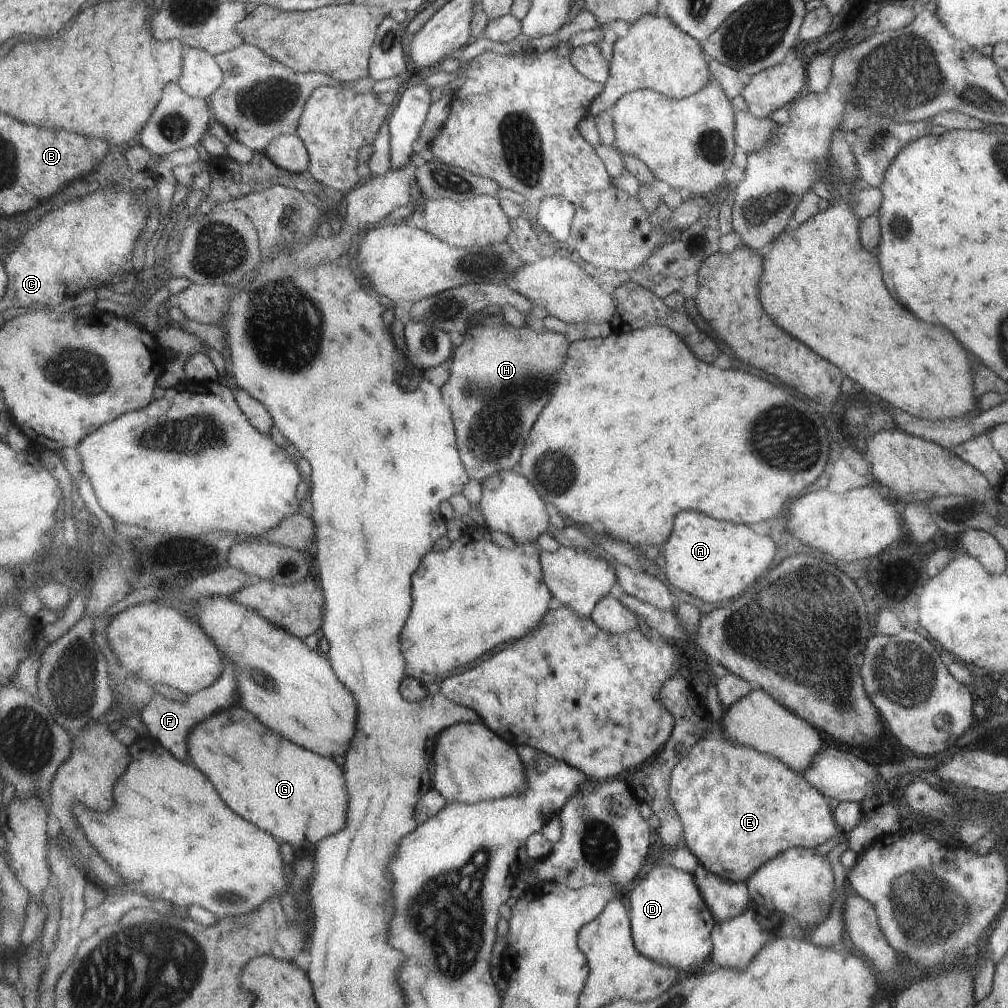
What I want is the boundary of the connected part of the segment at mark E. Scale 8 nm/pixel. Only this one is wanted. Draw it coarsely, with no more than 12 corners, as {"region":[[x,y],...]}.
{"region":[[719,721],[673,769],[685,846],[731,882],[839,831]]}

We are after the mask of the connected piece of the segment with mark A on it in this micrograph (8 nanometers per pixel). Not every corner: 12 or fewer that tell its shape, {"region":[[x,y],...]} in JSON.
{"region":[[677,516],[662,549],[676,589],[728,603],[775,544],[747,526]]}

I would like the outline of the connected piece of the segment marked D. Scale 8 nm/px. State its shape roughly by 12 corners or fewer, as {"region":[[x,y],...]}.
{"region":[[655,864],[629,895],[644,957],[691,974],[716,921],[694,875]]}

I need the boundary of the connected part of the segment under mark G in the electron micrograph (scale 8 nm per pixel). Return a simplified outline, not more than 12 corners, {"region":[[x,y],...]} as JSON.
{"region":[[231,708],[189,752],[305,856],[347,824],[343,768]]}

